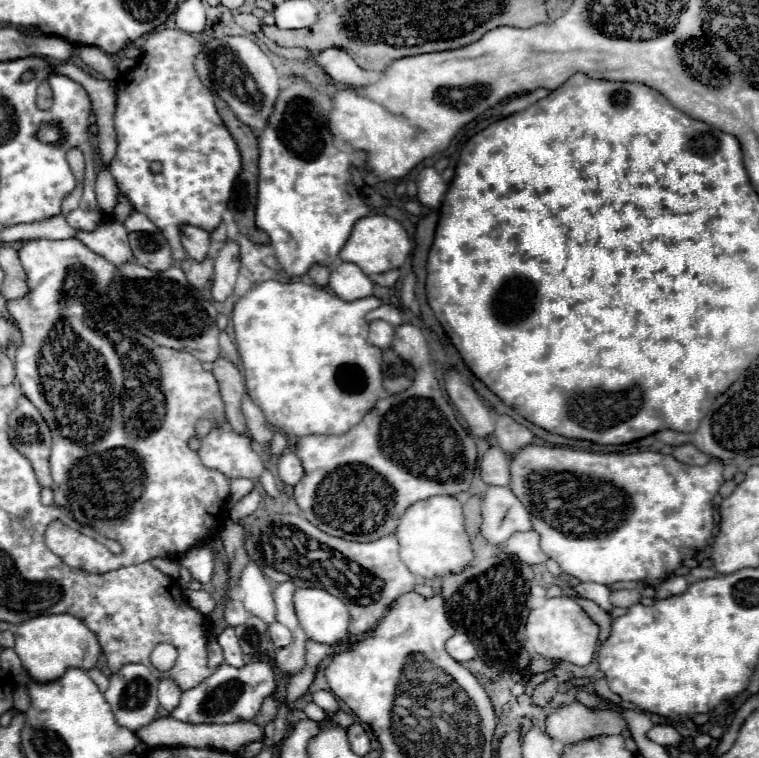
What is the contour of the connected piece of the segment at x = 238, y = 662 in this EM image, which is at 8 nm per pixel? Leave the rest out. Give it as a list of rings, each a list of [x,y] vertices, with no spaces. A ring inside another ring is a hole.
[[[224,630],[222,634],[218,634],[218,644],[224,650],[224,658],[230,666],[242,666],[244,664],[244,654],[240,652],[240,644],[236,640],[234,630]]]

